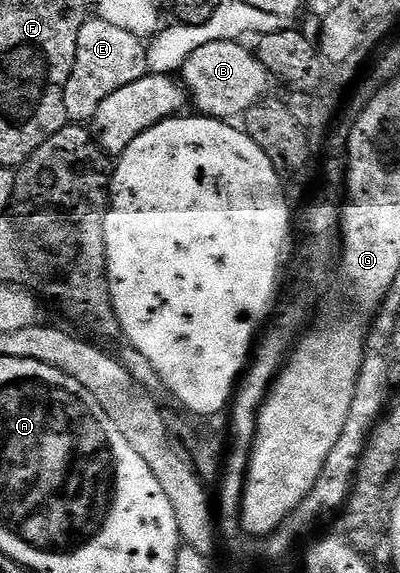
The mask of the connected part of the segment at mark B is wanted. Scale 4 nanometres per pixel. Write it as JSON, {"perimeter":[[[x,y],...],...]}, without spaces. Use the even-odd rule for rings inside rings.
{"perimeter":[[[217,40],[205,44],[185,60],[181,82],[190,105],[192,102],[202,117],[235,120],[238,114],[239,117],[246,115],[252,106],[268,97],[273,75],[263,67],[259,57],[252,51],[250,54],[243,45],[242,41]]]}

